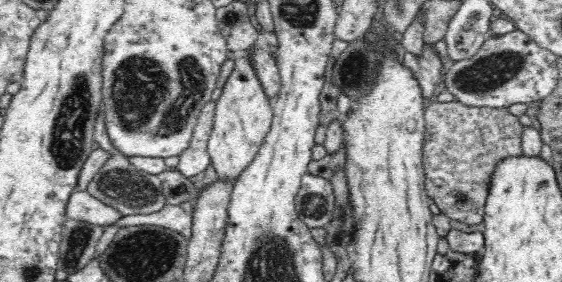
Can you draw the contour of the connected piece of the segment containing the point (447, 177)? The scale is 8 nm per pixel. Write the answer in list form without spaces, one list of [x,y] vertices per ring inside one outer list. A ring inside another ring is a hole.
[[[432,100],[425,105],[422,148],[424,187],[440,212],[465,224],[482,226],[484,206],[496,164],[505,157],[523,155],[523,125],[505,108],[475,107],[457,101]]]

